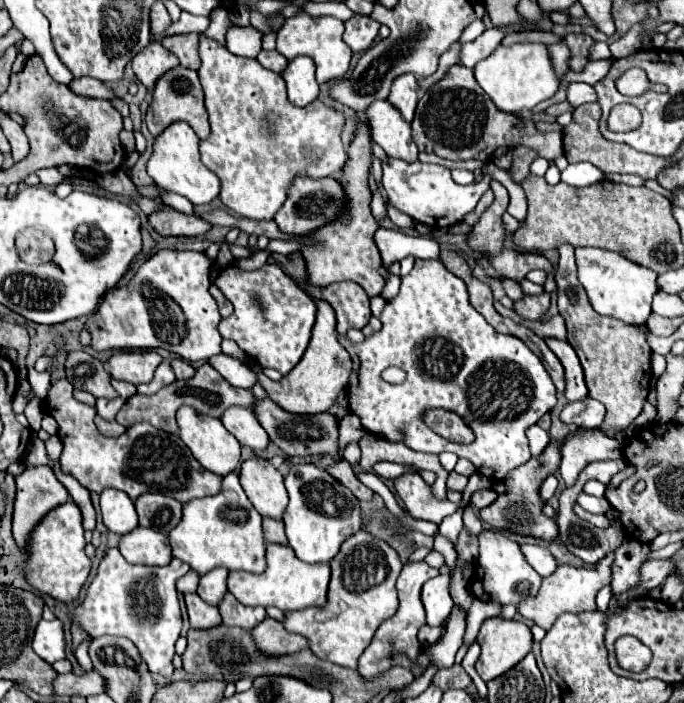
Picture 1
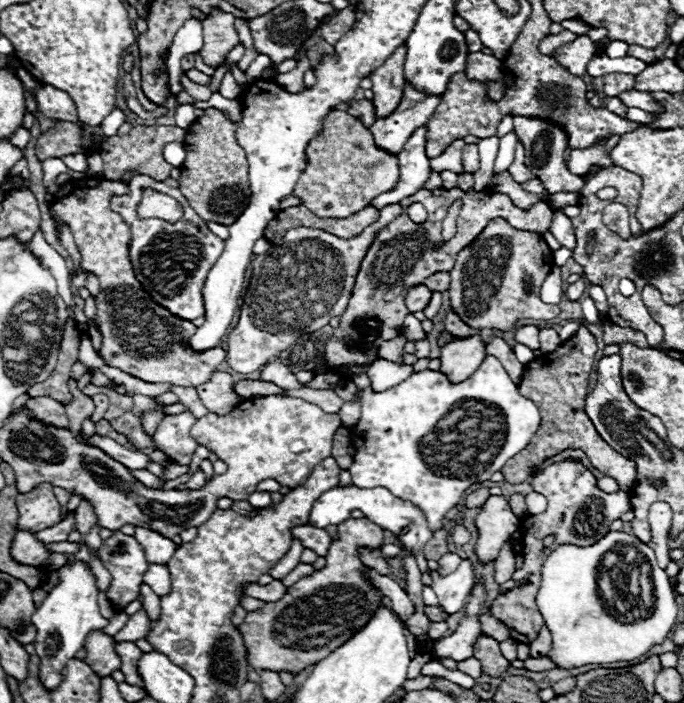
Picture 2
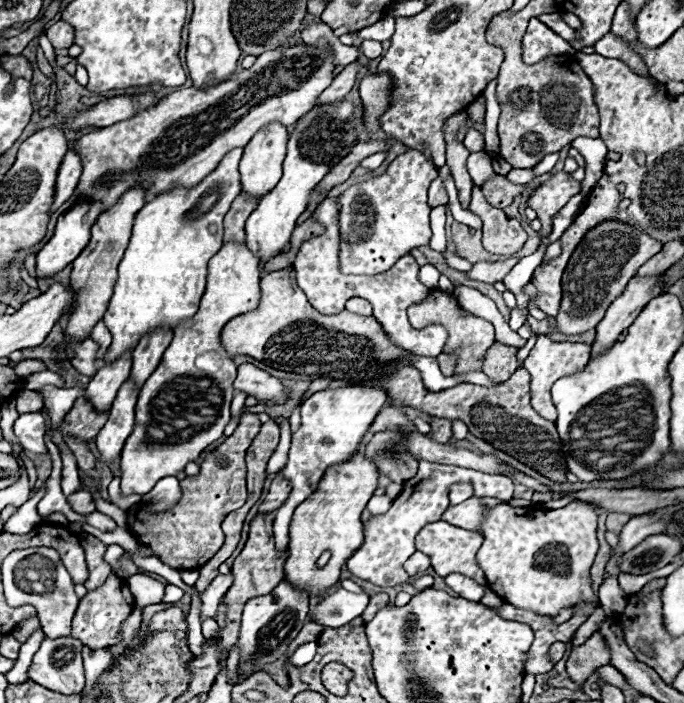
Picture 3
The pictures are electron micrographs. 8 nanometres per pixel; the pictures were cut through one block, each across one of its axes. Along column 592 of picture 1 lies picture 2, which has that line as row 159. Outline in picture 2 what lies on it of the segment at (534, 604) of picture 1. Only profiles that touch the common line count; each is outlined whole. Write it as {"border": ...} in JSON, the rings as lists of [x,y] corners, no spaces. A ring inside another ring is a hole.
{"border":[[[604,142],[590,146],[590,148],[576,148],[576,150],[568,150],[568,158],[566,158],[566,166],[572,174],[576,176],[584,176],[592,166],[610,166],[610,154],[604,152]]]}

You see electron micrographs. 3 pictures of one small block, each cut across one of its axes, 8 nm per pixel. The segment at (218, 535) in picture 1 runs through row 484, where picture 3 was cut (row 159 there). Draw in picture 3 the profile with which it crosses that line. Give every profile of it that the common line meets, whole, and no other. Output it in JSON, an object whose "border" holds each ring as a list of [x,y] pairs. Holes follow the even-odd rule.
{"border":[[[232,150],[200,184],[166,190],[146,202],[136,214],[130,244],[118,266],[114,294],[102,318],[114,340],[100,364],[132,350],[144,334],[156,328],[174,330],[180,320],[190,318],[198,310],[206,286],[208,262],[222,248],[222,218],[242,190],[238,174],[240,158],[242,150]]]}

